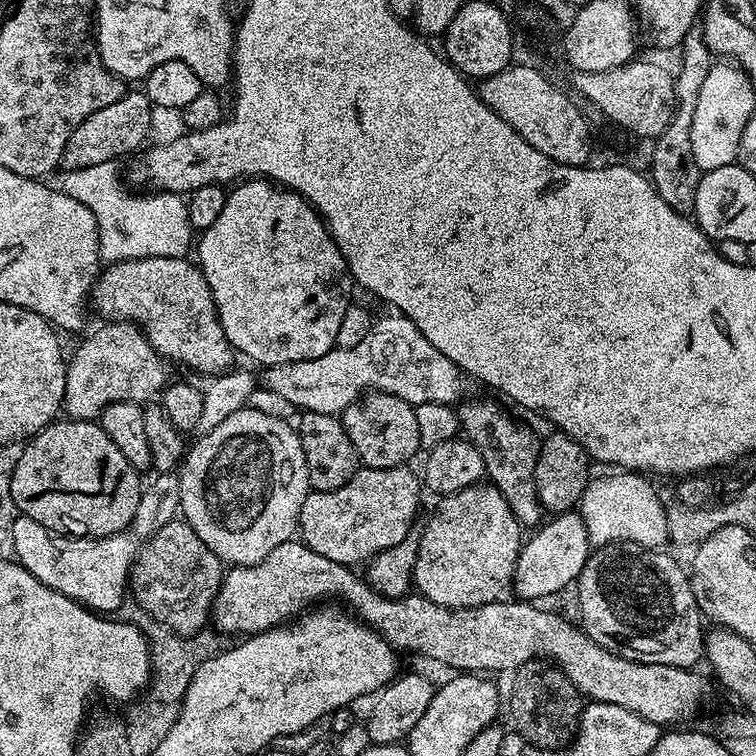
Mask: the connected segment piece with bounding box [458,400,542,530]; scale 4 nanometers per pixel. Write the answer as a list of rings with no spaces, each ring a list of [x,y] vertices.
[[[472,400],[466,403],[461,403],[458,408],[460,432],[475,446],[478,454],[482,454],[485,477],[500,491],[502,498],[506,498],[521,529],[535,529],[542,520],[538,486],[534,478],[541,437],[535,436],[526,425],[519,424],[502,405],[492,400]]]

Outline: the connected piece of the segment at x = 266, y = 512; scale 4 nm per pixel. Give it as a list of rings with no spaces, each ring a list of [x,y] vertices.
[[[246,406],[230,414],[226,422],[214,426],[210,434],[199,437],[197,444],[187,449],[178,472],[180,510],[194,534],[198,534],[225,565],[262,562],[274,546],[282,546],[282,542],[297,535],[302,502],[310,489],[300,433],[290,425],[288,420],[270,418],[270,414],[258,414],[258,410]]]

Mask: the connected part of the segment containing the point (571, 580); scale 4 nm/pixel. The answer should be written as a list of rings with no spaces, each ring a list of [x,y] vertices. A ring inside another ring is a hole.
[[[579,511],[562,512],[549,520],[552,521],[549,524],[541,523],[529,535],[533,536],[523,541],[516,572],[512,575],[515,595],[525,602],[540,602],[543,596],[552,596],[562,591],[567,584],[575,585],[590,555],[586,523]]]

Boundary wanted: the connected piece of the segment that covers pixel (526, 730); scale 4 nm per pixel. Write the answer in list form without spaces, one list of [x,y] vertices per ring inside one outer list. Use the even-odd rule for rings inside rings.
[[[531,660],[515,669],[512,693],[506,696],[506,712],[512,715],[515,731],[539,748],[566,748],[580,729],[582,697],[566,674],[547,660]]]

